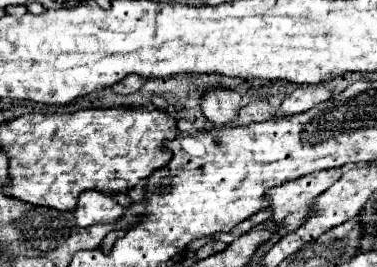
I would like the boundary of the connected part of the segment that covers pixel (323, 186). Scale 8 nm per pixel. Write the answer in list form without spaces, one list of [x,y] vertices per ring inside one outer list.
[[[331,168],[271,188],[267,200],[275,214],[275,224],[279,226],[277,236],[285,236],[291,230],[297,230],[303,224],[303,220],[311,216],[315,198],[323,194],[333,182],[337,182],[341,174],[341,168]]]

